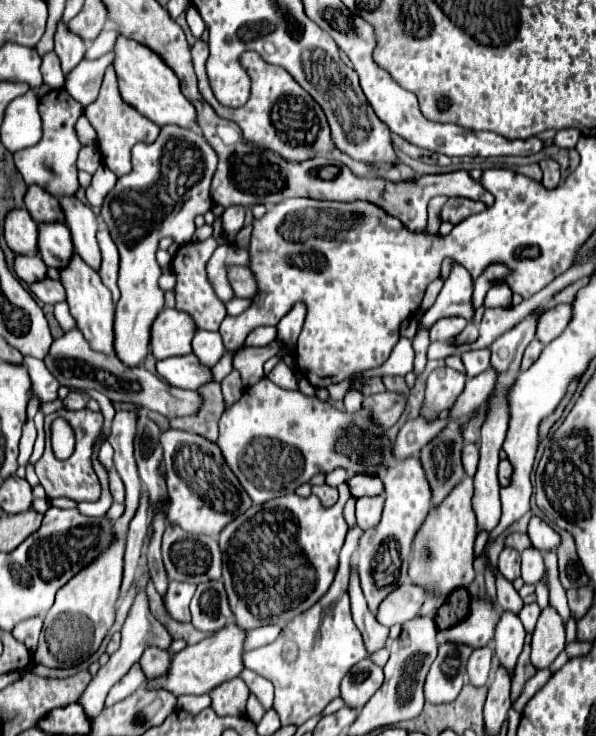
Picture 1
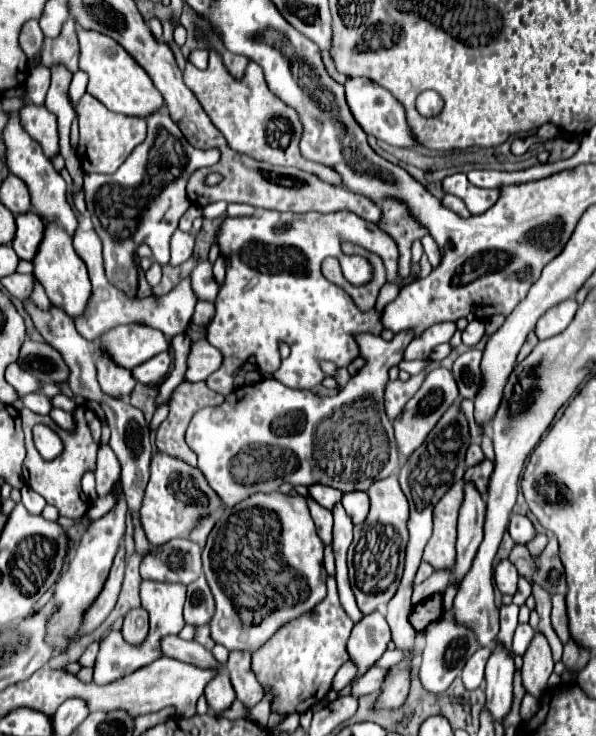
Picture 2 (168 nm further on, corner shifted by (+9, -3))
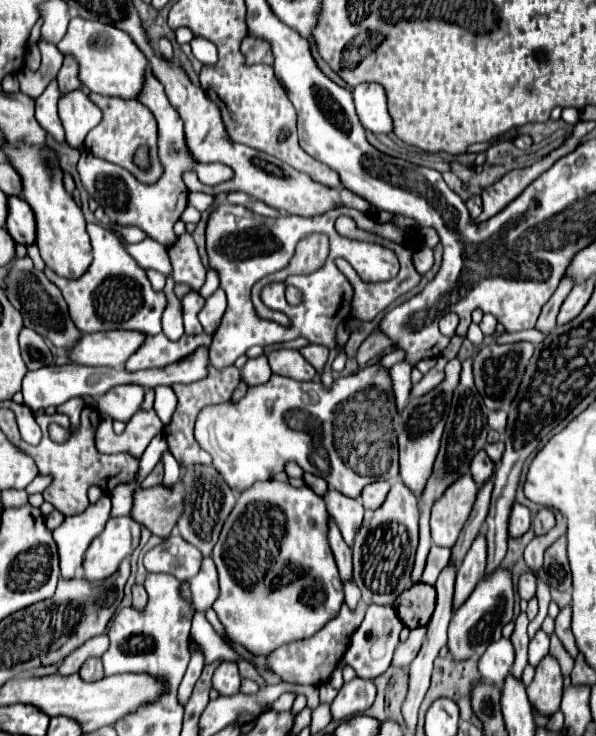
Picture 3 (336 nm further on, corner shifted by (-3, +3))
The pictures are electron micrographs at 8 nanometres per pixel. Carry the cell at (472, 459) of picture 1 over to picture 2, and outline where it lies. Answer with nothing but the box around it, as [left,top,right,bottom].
[466,442,484,466]

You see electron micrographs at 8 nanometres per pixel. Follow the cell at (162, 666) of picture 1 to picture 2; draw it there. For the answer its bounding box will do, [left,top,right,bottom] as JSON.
[122,608,148,644]

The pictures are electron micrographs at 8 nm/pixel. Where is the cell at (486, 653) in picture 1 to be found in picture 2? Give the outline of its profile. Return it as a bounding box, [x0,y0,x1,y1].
[462,648,492,690]

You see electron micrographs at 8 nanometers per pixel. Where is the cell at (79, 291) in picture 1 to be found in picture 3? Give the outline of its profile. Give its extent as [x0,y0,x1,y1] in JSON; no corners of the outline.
[4,144,92,278]

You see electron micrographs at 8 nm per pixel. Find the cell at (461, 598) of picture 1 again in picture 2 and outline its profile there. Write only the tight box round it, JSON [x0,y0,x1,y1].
[410,594,442,630]

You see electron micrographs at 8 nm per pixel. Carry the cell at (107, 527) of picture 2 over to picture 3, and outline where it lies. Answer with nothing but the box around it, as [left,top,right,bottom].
[84,516,140,580]

